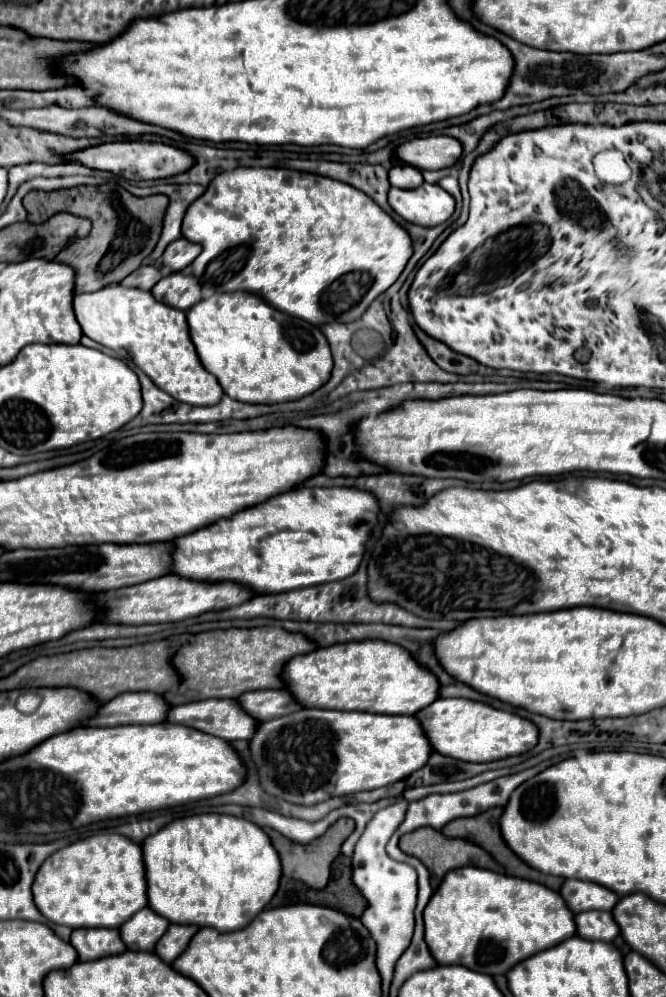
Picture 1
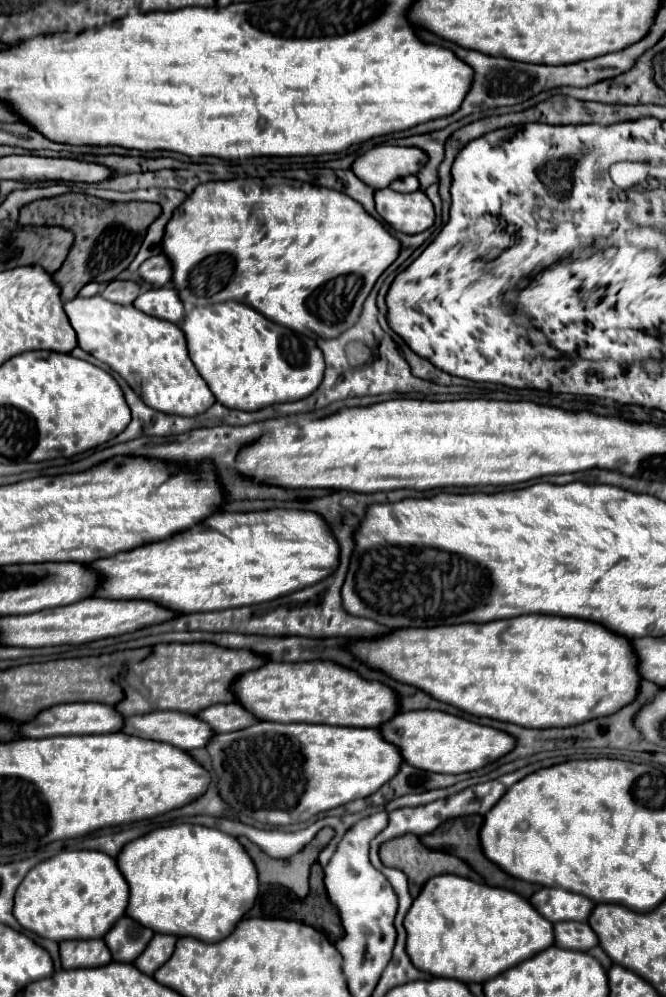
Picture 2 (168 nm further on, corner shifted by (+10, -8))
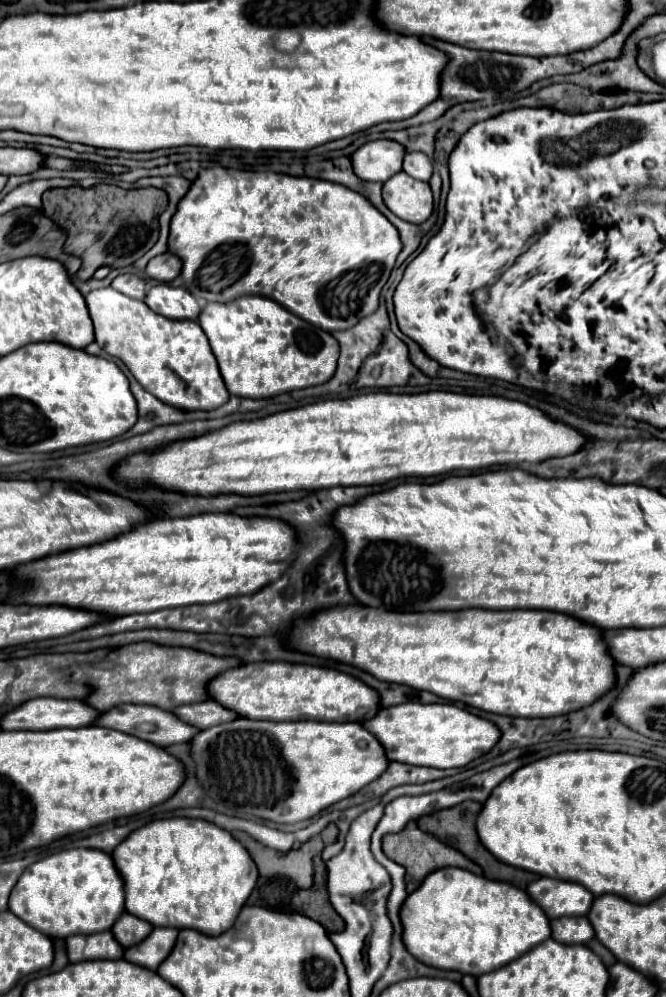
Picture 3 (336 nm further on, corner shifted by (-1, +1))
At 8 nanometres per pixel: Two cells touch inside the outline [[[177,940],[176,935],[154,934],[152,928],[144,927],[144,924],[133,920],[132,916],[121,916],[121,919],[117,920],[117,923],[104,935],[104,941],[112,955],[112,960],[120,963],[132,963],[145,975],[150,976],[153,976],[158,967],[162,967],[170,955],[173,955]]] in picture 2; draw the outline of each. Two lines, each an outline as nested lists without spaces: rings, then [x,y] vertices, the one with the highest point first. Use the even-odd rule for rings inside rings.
[[[121,916],[106,932],[104,941],[112,960],[133,964],[137,956],[145,952],[153,936],[152,928],[144,927],[144,924],[133,920],[132,916]]]
[[[154,934],[152,942],[149,943],[145,952],[138,955],[132,965],[140,968],[145,975],[153,976],[158,967],[162,967],[162,964],[170,958],[170,955],[173,955],[177,940],[176,935]]]

